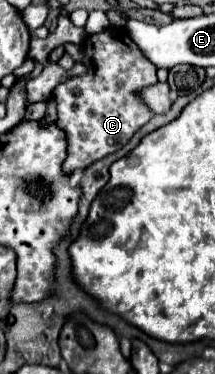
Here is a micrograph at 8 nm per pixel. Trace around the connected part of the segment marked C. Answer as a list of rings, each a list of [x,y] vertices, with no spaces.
[[[107,28],[99,34],[87,36],[81,44],[83,64],[87,72],[61,82],[51,98],[57,104],[57,124],[67,138],[67,158],[61,166],[65,174],[117,152],[133,134],[151,118],[149,108],[139,100],[137,92],[157,82],[157,68],[141,54],[137,44],[129,38],[125,28]]]

